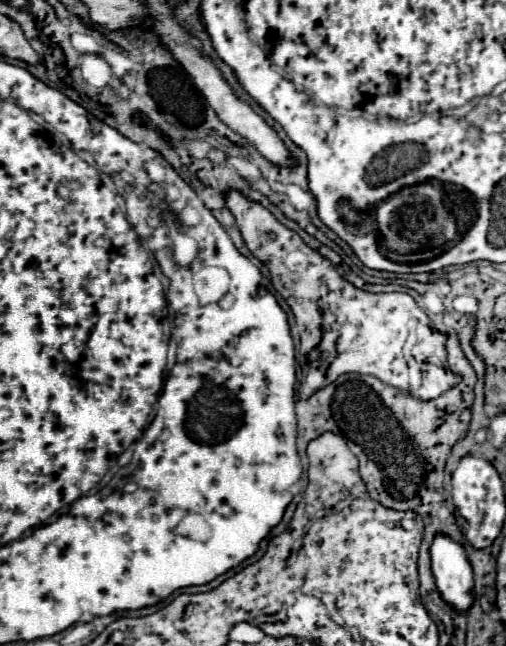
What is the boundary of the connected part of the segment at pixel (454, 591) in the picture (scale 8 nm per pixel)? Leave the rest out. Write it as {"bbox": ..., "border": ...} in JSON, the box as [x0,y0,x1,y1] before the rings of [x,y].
{"bbox":[431,535,473,613],"border":[[[437,535],[431,545],[431,567],[441,599],[457,613],[467,613],[473,605],[473,569],[465,549],[445,535]]]}

